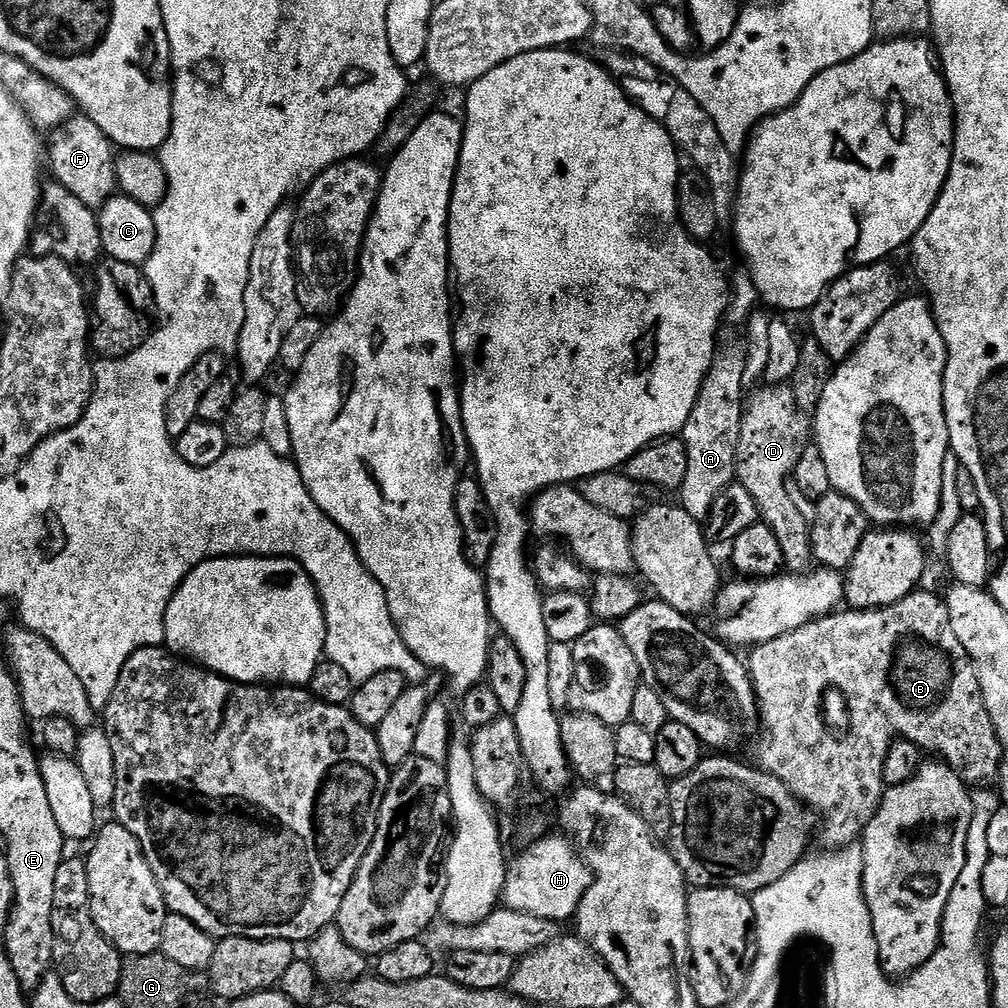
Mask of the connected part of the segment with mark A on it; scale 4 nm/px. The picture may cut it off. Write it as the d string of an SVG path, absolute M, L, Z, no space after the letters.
M727 332L723 333L722 343L717 347L716 356L702 382L698 402L694 402L694 410L690 410L690 418L682 433L686 446L686 482L682 482L678 490L678 503L690 518L701 522L707 521L718 494L736 480L738 438L746 407L744 371L748 368L748 356L739 334Z

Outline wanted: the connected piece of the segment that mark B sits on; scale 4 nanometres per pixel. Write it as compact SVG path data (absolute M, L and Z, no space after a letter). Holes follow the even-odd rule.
M917 590L912 595L902 598L885 608L866 608L863 610L837 610L827 616L820 617L802 625L790 634L782 634L765 644L757 644L751 649L752 657L747 657L746 667L752 677L752 689L756 692L758 716L764 719L764 741L760 744L761 772L768 772L778 778L792 791L797 800L803 802L817 817L824 816L824 829L820 832L820 840L828 850L846 848L863 837L864 828L880 808L880 799L884 797L886 785L882 766L886 762L886 754L895 740L909 740L919 746L925 753L933 752L948 767L960 775L960 779L969 786L984 786L987 780L995 781L1000 771L1000 743L994 730L994 722L984 705L982 690L978 686L978 674L974 670L971 658L966 654L962 642L958 642L958 634L954 634L954 626L950 626L948 605L932 592ZM835 690L842 693L848 703L848 726L843 734L822 729L822 697L825 692Z

